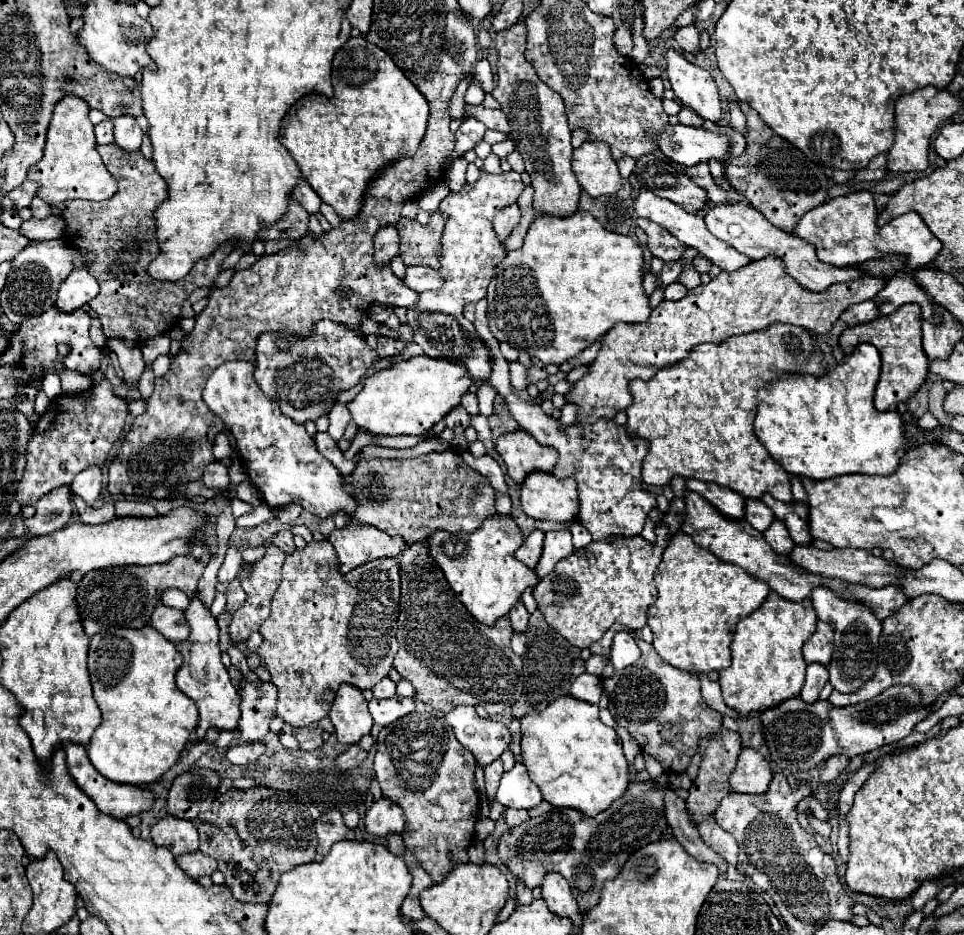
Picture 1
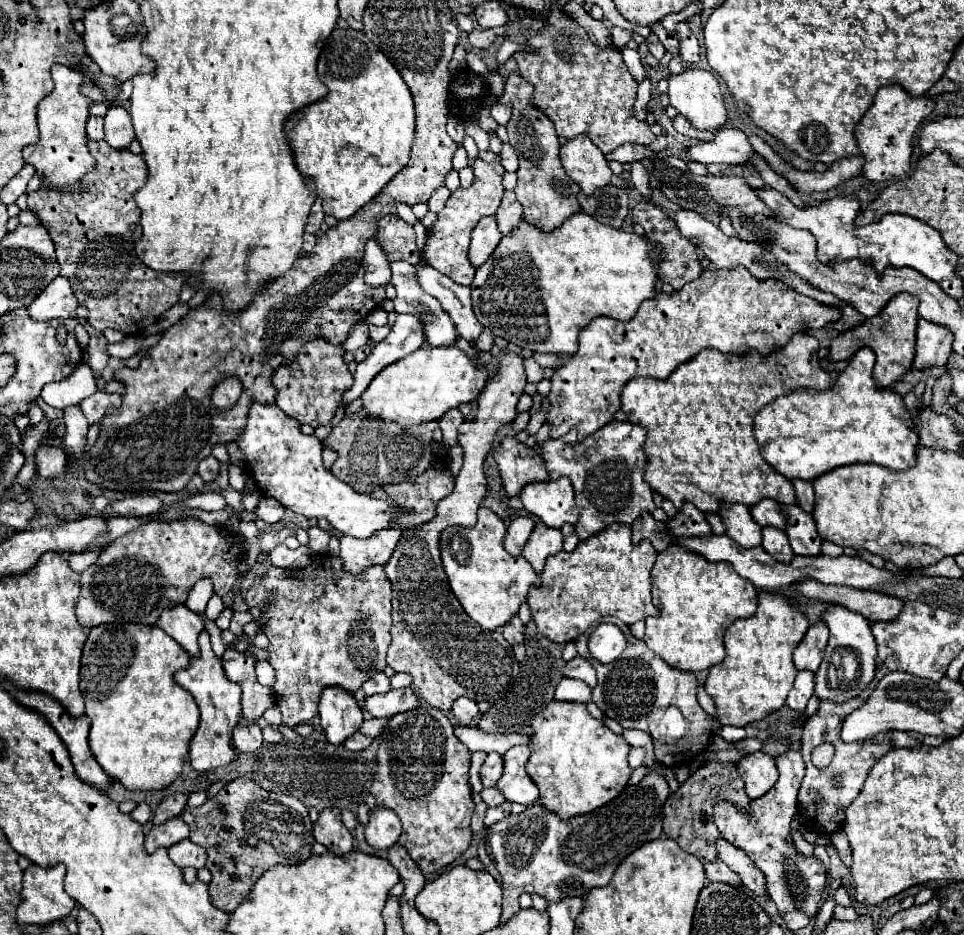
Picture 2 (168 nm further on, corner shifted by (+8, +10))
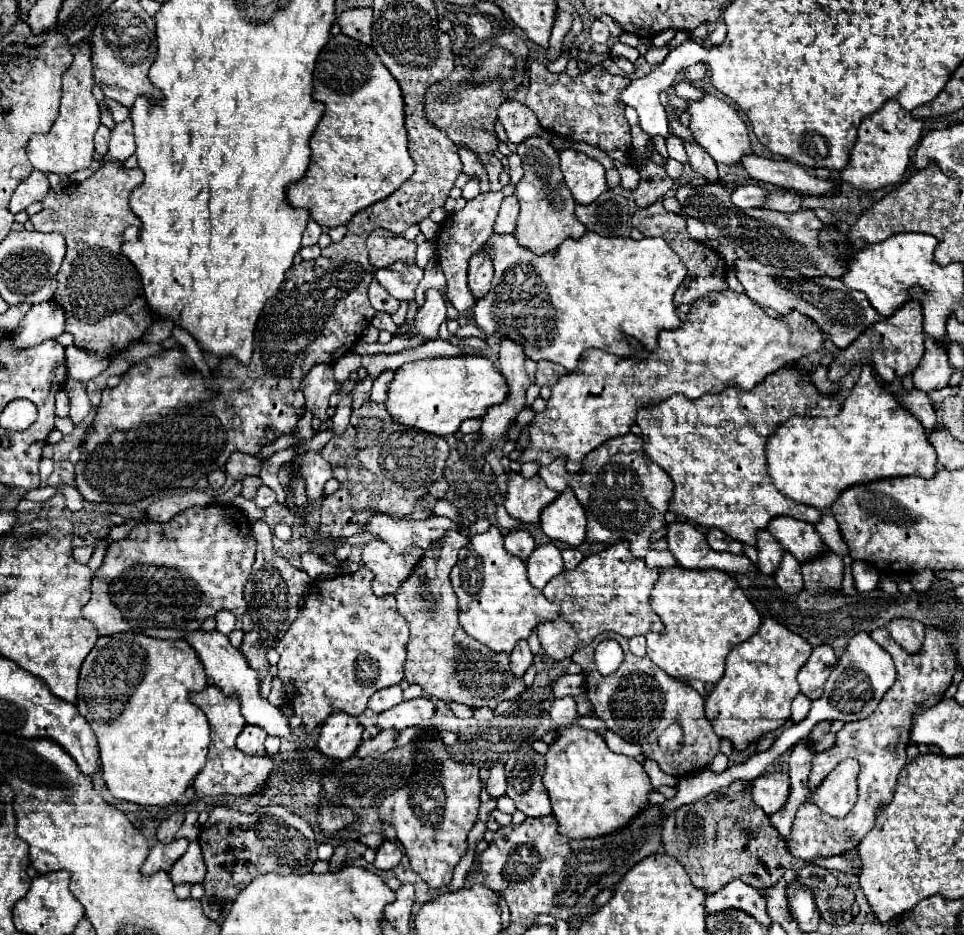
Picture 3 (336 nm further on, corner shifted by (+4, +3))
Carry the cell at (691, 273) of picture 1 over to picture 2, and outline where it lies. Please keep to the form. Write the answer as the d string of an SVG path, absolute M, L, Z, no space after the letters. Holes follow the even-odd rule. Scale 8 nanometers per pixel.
M640 201L634 209L632 209L632 221L634 223L640 223L646 231L646 237L654 243L660 243L664 247L664 261L658 265L658 275L660 275L660 281L664 283L670 283L676 291L682 289L682 285L698 279L702 275L702 265L698 261L698 255L696 255L696 247L678 231L676 223L670 219L670 215L666 211L662 211L658 205L650 203L650 201Z

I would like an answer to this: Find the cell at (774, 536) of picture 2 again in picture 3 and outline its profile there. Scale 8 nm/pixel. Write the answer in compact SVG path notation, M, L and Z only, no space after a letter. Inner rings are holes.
M784 552L782 554L782 562L780 566L776 568L774 572L774 580L776 584L786 590L788 594L798 594L802 588L804 588L804 582L802 582L802 574L798 570L800 562L790 554L790 552Z

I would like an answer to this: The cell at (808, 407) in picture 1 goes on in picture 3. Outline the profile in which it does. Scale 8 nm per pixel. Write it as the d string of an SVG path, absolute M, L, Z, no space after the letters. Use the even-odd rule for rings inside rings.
M868 364L862 366L858 382L854 384L850 396L846 398L842 410L836 416L830 418L794 416L782 422L766 440L766 460L768 474L782 494L796 502L816 506L820 510L830 508L830 504L838 498L838 492L854 484L896 476L932 478L936 474L936 450L928 442L922 424L914 416L906 414L898 400L874 382L874 374Z

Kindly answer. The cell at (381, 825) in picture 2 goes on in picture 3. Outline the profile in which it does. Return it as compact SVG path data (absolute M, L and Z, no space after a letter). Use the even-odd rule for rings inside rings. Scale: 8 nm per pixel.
M384 840L380 844L380 848L376 850L376 860L374 860L374 866L378 870L390 870L394 868L402 858L402 850L400 846L394 842L394 840Z

